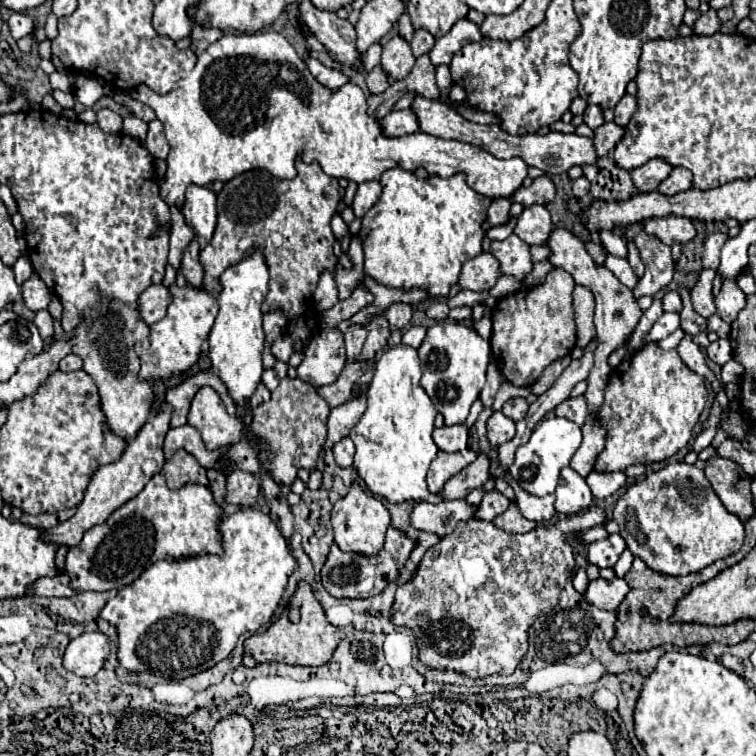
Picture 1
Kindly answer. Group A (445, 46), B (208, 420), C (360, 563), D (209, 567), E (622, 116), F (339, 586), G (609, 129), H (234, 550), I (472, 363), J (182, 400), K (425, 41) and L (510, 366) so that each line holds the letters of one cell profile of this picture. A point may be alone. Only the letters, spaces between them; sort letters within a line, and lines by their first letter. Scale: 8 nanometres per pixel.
A
B
C F
D H
E
G
I
J
K
L

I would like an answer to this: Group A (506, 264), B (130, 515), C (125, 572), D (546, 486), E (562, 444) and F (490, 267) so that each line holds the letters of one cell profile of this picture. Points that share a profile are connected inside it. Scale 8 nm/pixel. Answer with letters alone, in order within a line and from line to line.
A
B C
D E
F

